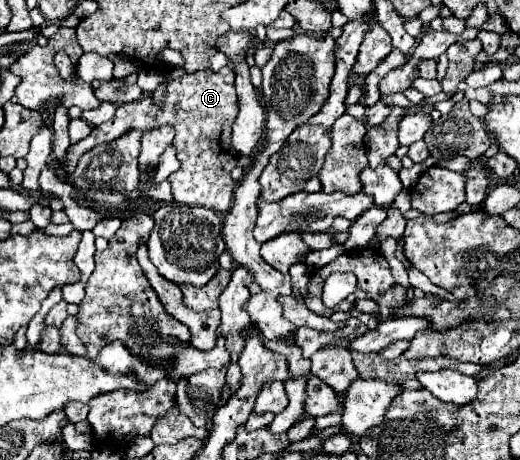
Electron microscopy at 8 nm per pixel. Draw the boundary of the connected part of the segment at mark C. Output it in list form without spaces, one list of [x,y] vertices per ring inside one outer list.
[[[224,66],[220,72],[212,72],[208,68],[198,70],[192,74],[184,74],[182,78],[170,80],[166,84],[166,94],[162,102],[154,102],[148,96],[146,100],[136,100],[118,106],[112,120],[94,126],[88,138],[70,146],[66,154],[66,164],[60,168],[60,172],[66,174],[74,172],[74,166],[78,164],[78,158],[84,152],[94,148],[96,144],[106,144],[106,140],[112,142],[114,138],[120,138],[130,128],[146,132],[152,126],[170,124],[176,130],[174,146],[178,150],[178,160],[182,164],[180,170],[174,176],[170,176],[174,200],[184,206],[204,206],[216,212],[228,212],[236,188],[236,182],[232,180],[230,172],[236,168],[238,158],[230,142],[230,126],[238,114],[234,76],[236,74],[230,66]]]

